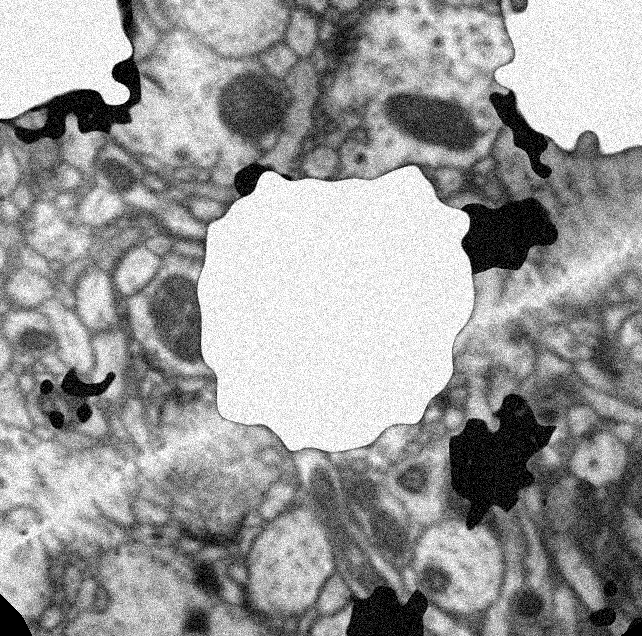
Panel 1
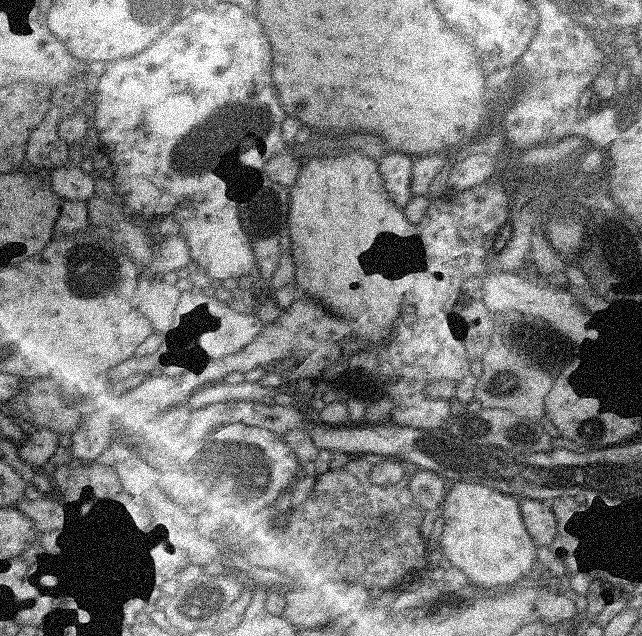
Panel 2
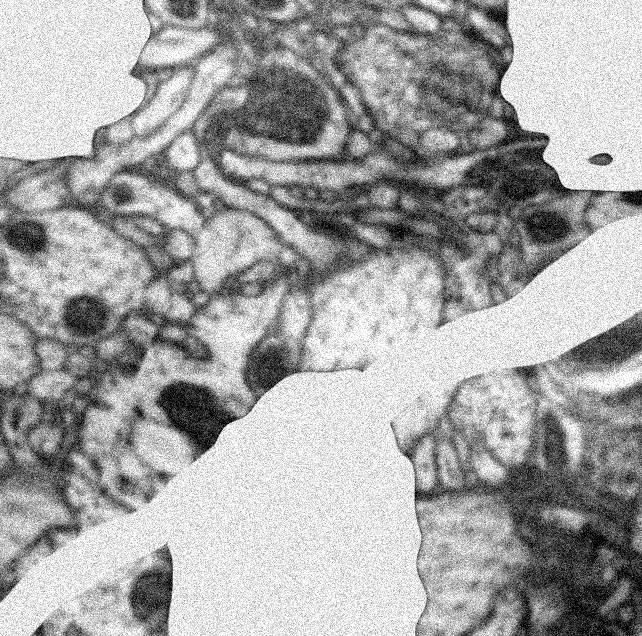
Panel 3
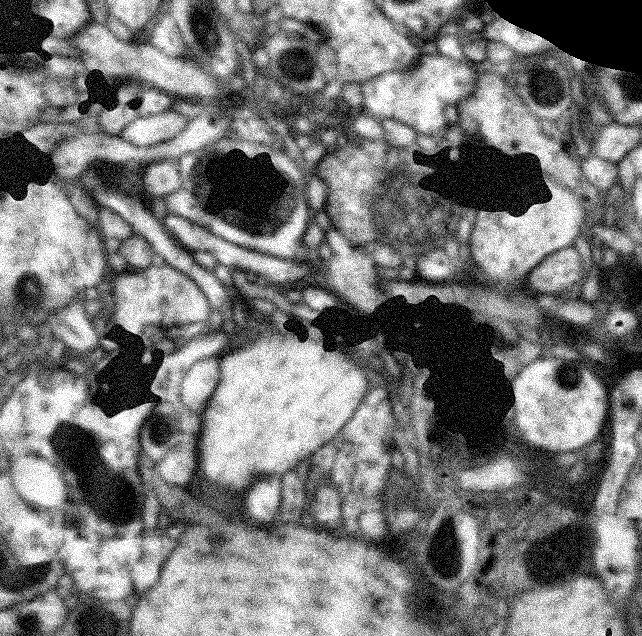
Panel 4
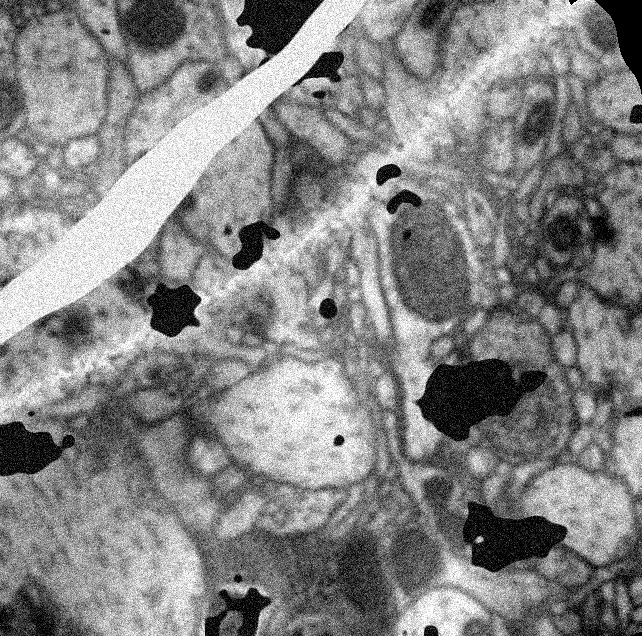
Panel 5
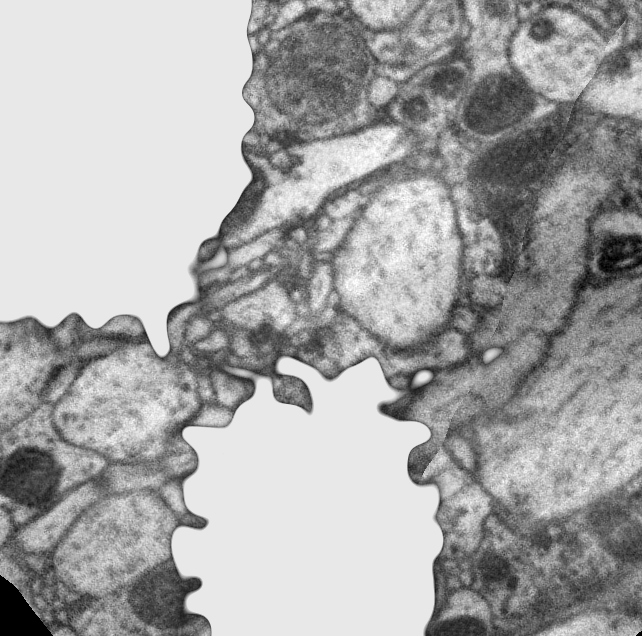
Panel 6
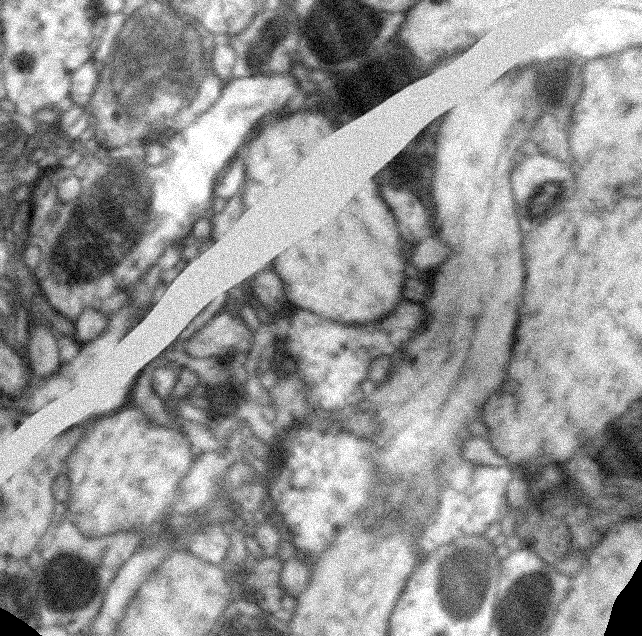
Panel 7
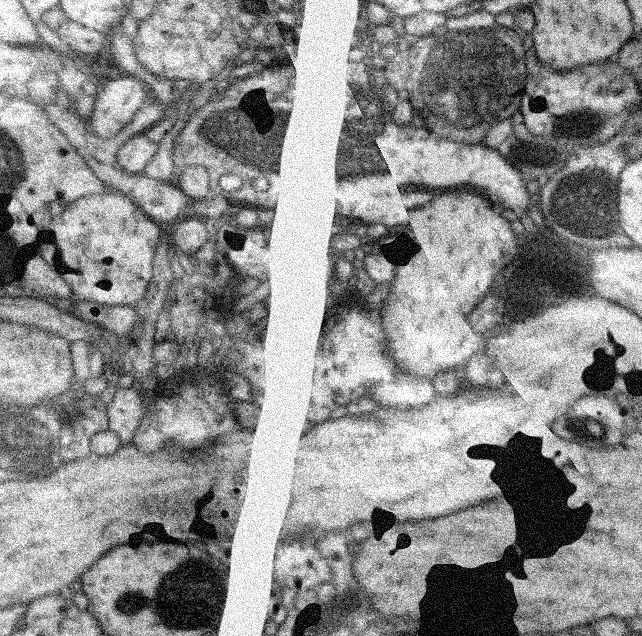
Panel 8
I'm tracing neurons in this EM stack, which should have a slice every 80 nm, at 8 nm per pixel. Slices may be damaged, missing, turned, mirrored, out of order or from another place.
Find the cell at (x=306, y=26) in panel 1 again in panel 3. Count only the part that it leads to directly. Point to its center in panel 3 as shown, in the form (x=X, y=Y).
(x=46, y=385)

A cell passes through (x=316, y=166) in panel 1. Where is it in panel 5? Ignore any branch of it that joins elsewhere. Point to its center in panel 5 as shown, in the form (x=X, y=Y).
(x=178, y=256)

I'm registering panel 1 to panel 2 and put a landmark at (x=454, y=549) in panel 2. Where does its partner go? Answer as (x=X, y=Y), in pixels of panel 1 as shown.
(x=254, y=556)

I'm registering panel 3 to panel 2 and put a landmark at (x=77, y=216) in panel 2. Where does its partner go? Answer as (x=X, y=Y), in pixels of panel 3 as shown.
(x=58, y=360)

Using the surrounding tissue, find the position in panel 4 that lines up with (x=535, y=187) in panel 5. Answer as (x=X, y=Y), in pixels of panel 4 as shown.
(x=249, y=59)

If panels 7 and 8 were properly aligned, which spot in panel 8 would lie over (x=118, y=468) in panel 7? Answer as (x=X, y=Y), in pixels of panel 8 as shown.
(x=105, y=246)

